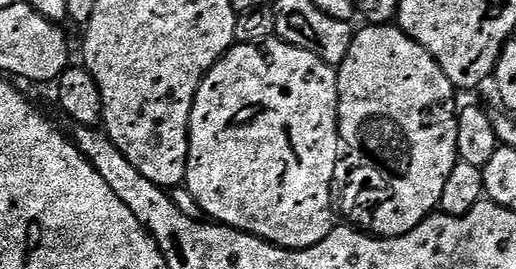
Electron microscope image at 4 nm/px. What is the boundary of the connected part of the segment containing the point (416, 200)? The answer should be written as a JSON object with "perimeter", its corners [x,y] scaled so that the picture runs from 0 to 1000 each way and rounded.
{"perimeter":[[[729,82],[713,100],[721,104],[705,104],[700,119],[696,108],[684,130],[678,186],[665,230],[655,242],[659,491],[674,491],[674,506],[682,506],[682,520],[698,520],[698,535],[713,535],[713,550],[721,550],[721,565],[729,565],[729,580],[736,580],[736,595],[744,595],[744,610],[752,610],[752,625],[760,625],[760,639],[767,639],[767,654],[775,654],[775,669],[767,669],[767,743],[760,743],[760,758],[744,758],[744,773],[736,773],[736,803],[729,803],[729,851],[719,874],[777,877],[802,855],[802,840],[810,840],[828,803],[835,803],[847,784],[857,736],[857,703],[864,695],[864,662],[872,662],[872,632],[880,632],[884,613],[888,591],[888,383],[884,387],[884,357],[888,357],[888,342],[878,327],[872,290],[857,260],[857,245],[849,245],[845,219],[789,119],[752,82]]]}

